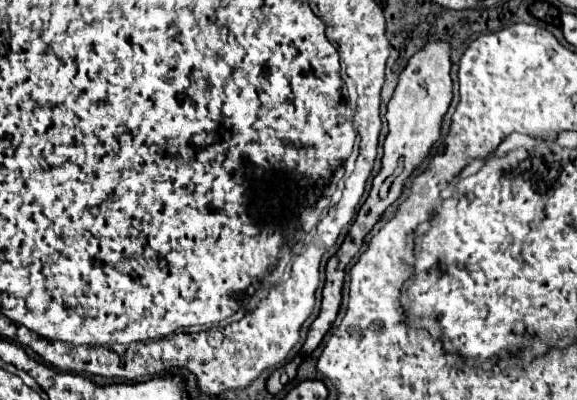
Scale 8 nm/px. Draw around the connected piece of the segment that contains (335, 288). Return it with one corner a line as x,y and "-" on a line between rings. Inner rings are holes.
429,42
425,44
423,50
419,50
415,56
411,56
407,68
399,76
399,84
393,92
393,98
387,104
387,122
389,122
389,132
383,142
383,158
381,158
381,170
373,178
373,186
369,192
369,198
365,204
359,208
355,222
351,224
341,248
337,250
335,258
329,258
327,262
327,278
325,278
325,288
323,288
323,304
321,304
321,314
309,328
309,336
303,344
303,350
311,354
325,332
331,328
335,322
335,316
339,312
341,304
341,290
345,282
345,268
353,260
353,256
361,250
365,236
371,232
371,228
379,222
383,212
401,196
405,180
419,168
419,164
429,156
431,146
439,140
441,136
441,122
443,116
449,108
451,102
451,60
449,60
449,44
447,42

